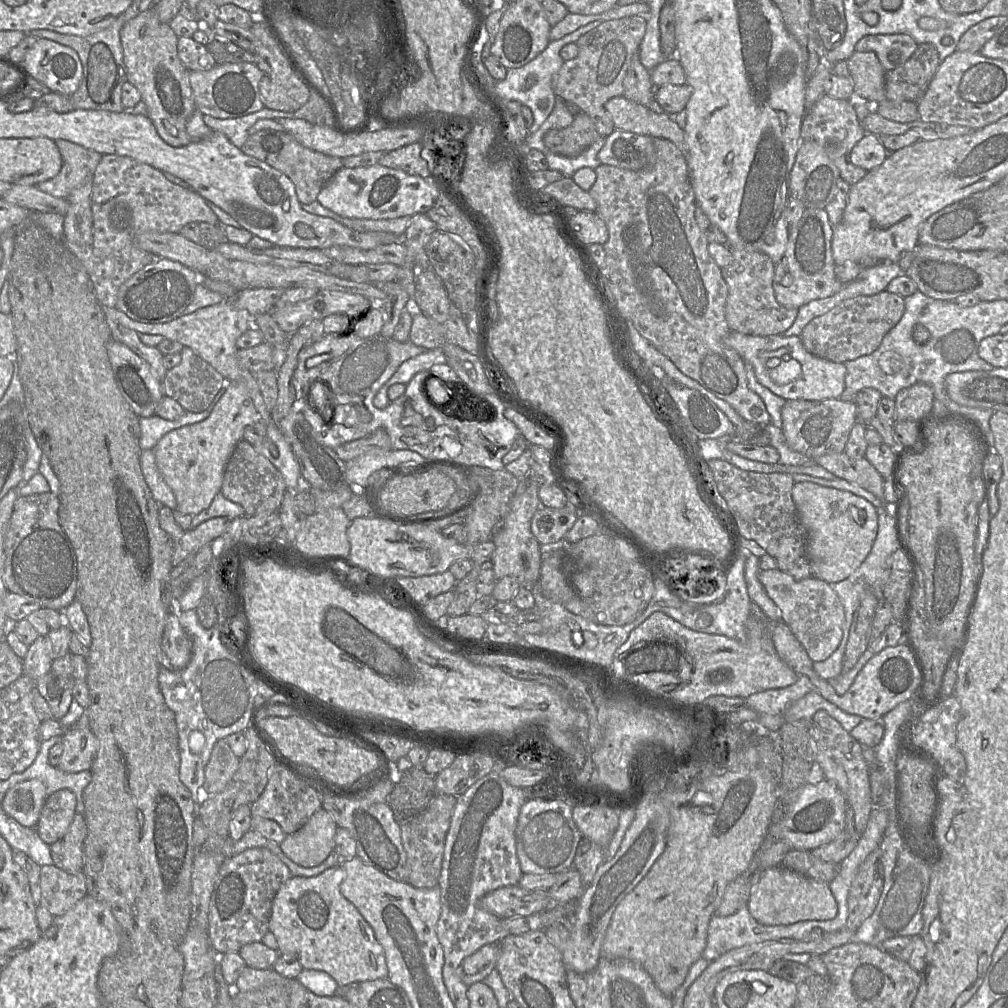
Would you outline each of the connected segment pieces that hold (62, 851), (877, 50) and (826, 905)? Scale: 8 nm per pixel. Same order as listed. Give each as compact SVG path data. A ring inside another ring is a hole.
M76 813L64 836L50 845L53 865L69 874L83 871L86 836L87 826L84 814Z
M877 34L862 37L855 45L857 52L874 52L885 71L905 63L918 44L908 34Z
M783 866L767 868L759 873L747 901L751 916L763 925L791 925L800 921L833 919L838 905L825 882L801 875Z

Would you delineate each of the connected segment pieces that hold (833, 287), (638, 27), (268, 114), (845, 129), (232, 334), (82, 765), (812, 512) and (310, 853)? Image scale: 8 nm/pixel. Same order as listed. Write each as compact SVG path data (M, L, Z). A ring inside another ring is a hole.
M805 208L800 219L790 228L787 247L781 260L775 264L773 290L779 304L796 308L816 299L836 294L843 287L835 275L831 252L832 225L825 209Z
M641 16L602 22L576 41L578 55L564 61L553 77L552 88L555 95L585 112L593 120L601 136L607 137L615 130L604 105L609 99L623 95L624 79L633 55L638 52L646 24L646 19Z
M264 106L260 111L248 114L246 116L219 119L209 115L204 115L203 120L205 124L213 131L223 133L231 143L239 149L242 148L247 138L249 137L248 130L254 123L260 119L297 119L294 118L293 112L284 112L272 110Z
M823 95L806 111L800 129L801 140L813 141L820 145L839 170L839 176L849 185L860 181L868 171L851 163L849 155L853 147L866 132L859 121L852 103Z
M224 301L198 310L193 314L183 315L173 321L159 324L134 321L117 308L104 307L103 310L108 323L118 323L138 334L160 335L190 348L197 356L213 366L227 381L244 384L261 420L266 423L271 421L271 411L266 407L254 374L244 369L236 357L237 339L248 329L254 327L253 317L246 310L236 309L228 301Z
M70 728L62 736L63 752L57 767L66 773L90 770L99 741L90 728Z
M797 482L792 489L799 521L806 534L806 554L812 577L829 584L848 578L870 553L878 533L877 509L849 491Z
M320 808L299 830L288 834L279 846L295 864L313 868L323 863L334 850L337 828L332 816Z

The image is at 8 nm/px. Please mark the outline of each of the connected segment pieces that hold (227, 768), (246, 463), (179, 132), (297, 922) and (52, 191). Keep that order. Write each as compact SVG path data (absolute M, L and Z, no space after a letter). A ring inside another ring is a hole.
M226 739L218 740L205 767L205 780L202 785L204 795L215 795L224 790L240 763Z
M245 440L240 441L227 463L220 493L229 501L242 506L245 516L251 517L277 512L285 491L286 483L280 471L259 454L253 445Z
M153 6L125 23L120 31L124 64L128 81L140 92L142 101L148 108L148 117L152 120L161 138L173 147L182 147L194 141L187 133L186 125L196 110L193 92L189 82L189 70L178 56L178 36L168 23L159 20Z
M341 862L314 877L291 877L280 887L273 899L269 920L269 931L278 942L278 953L285 961L298 961L303 969L326 972L339 987L388 978L384 950L376 940L372 927L340 893L340 884L344 879L345 870Z
M55 140L62 157L62 168L52 179L37 187L54 197L66 199L70 193L92 178L102 154L67 140Z

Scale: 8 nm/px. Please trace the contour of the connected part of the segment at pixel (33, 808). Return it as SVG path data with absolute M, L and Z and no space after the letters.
M31 779L11 787L3 798L2 808L22 826L35 828L46 800L45 784L39 779Z

